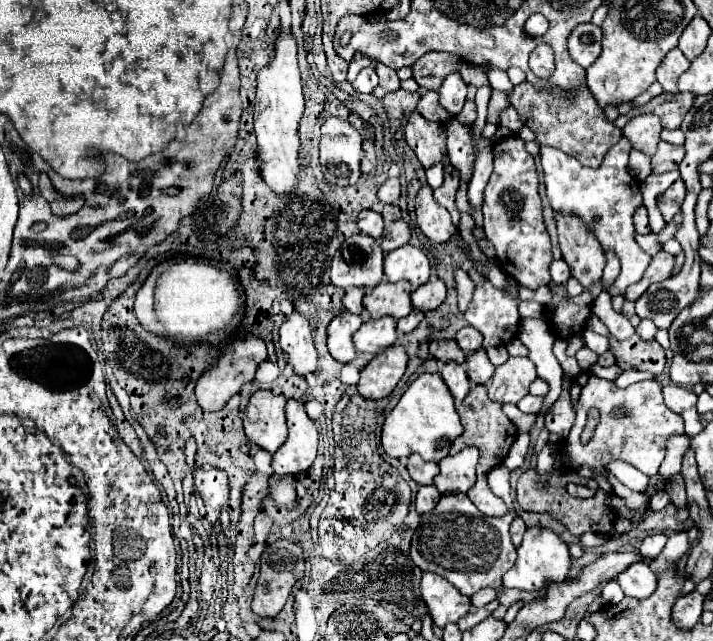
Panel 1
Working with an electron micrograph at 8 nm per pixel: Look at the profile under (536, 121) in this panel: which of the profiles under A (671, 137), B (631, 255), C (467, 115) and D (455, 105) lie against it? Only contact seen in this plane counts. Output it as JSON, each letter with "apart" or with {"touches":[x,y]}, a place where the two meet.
{"A":"apart","B":{"touches":[562,151]},"C":"apart","D":"apart"}

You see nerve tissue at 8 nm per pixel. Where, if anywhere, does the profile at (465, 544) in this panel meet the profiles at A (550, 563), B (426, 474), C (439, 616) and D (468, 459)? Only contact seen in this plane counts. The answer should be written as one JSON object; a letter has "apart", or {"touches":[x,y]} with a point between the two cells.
{"A":{"touches":[510,567]},"B":"apart","C":{"touches":[448,582]},"D":{"touches":[454,492]}}

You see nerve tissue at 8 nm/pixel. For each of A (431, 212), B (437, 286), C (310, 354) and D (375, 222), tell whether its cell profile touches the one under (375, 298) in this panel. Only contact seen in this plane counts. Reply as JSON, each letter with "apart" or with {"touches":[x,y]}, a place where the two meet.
{"A":"apart","B":{"touches":[410,299]},"C":"apart","D":"apart"}

